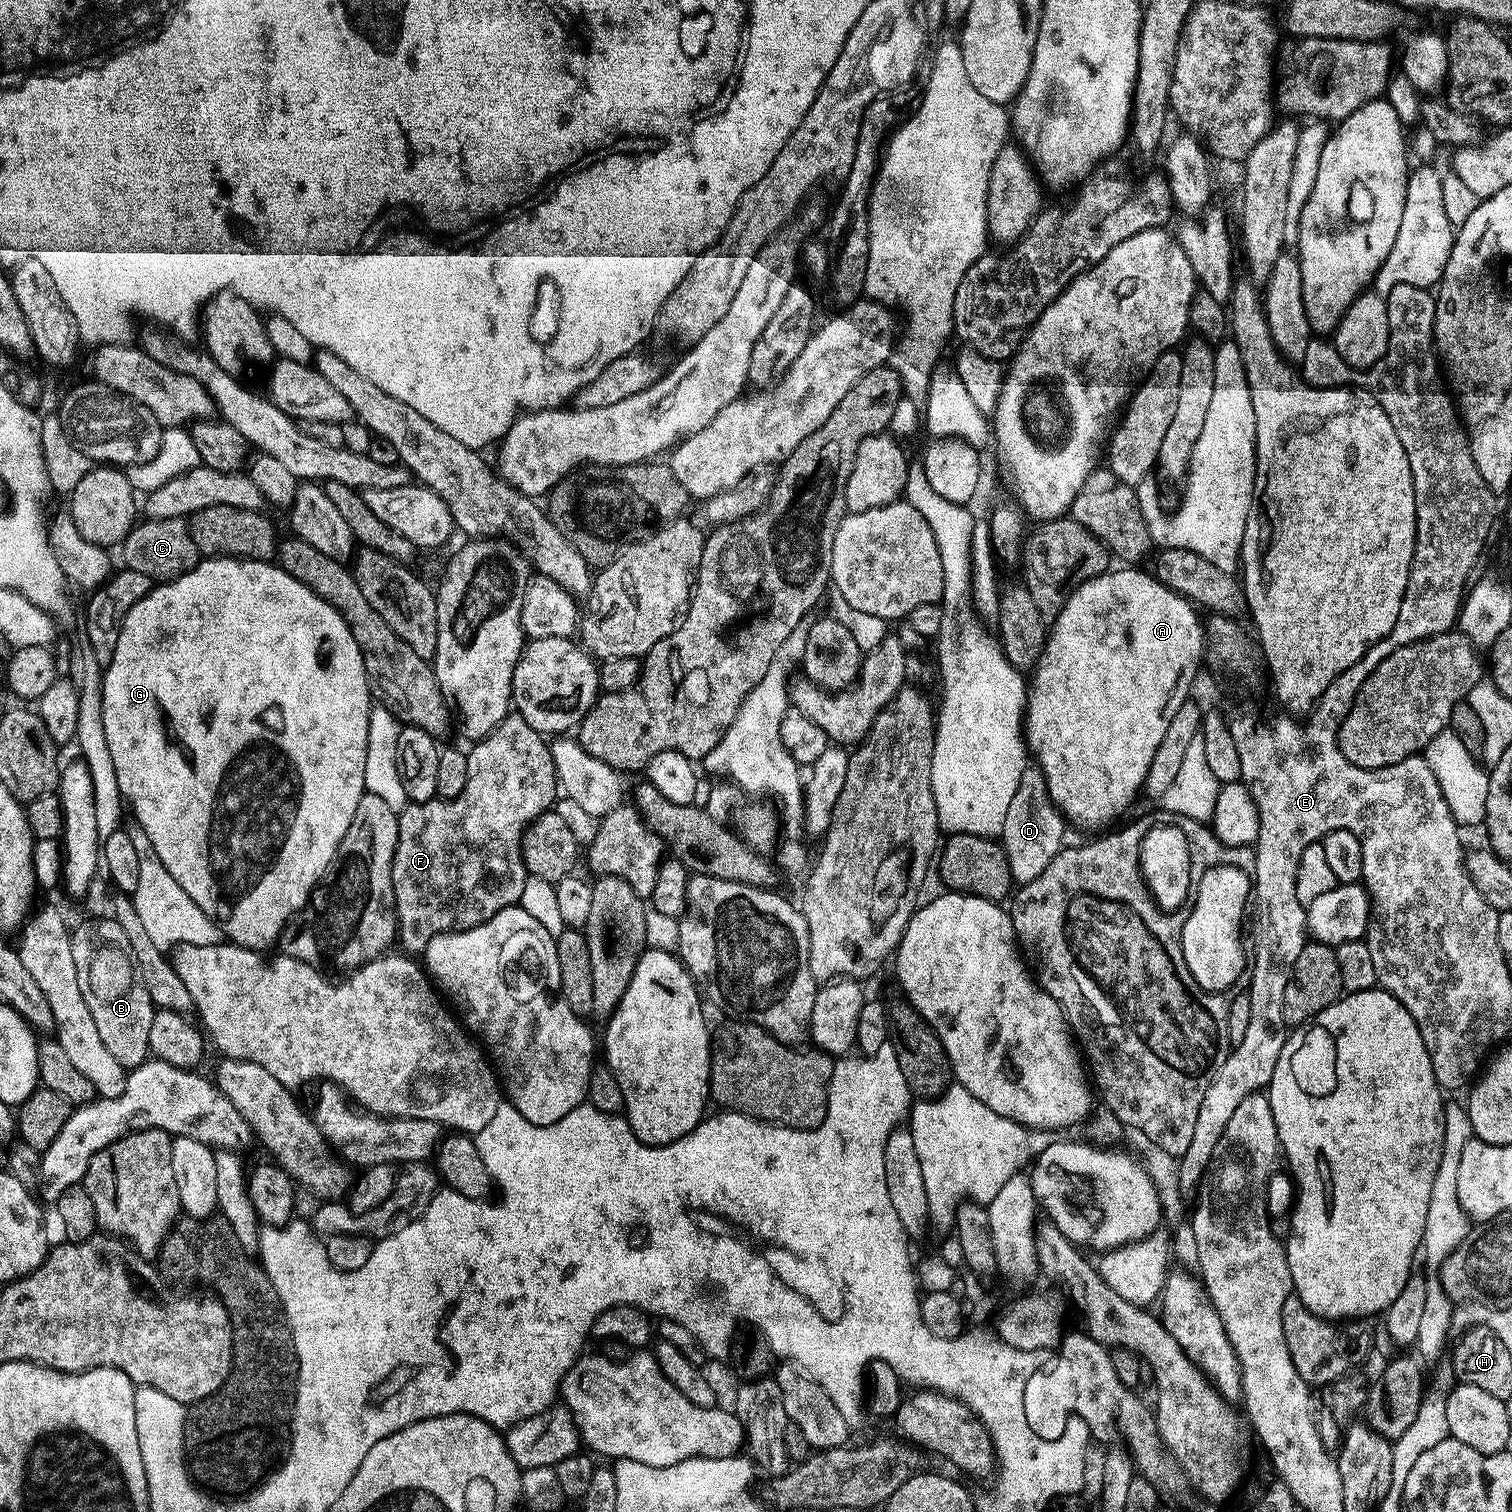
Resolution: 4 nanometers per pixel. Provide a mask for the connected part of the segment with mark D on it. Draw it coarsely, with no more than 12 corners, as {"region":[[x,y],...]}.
{"region":[[1022,774],[999,834],[1013,881],[1034,882],[1065,847],[1044,775]]}

